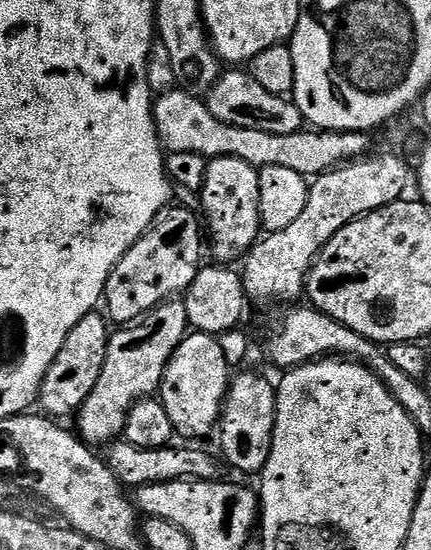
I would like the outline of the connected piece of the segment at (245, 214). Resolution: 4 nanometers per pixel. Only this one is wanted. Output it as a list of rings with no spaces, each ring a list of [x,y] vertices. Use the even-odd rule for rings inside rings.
[[[219,157],[209,159],[205,184],[201,186],[200,210],[207,228],[207,247],[213,250],[218,264],[233,265],[244,260],[249,251],[262,238],[259,217],[259,177],[260,170],[239,157]],[[205,210],[205,215],[204,211]]]

